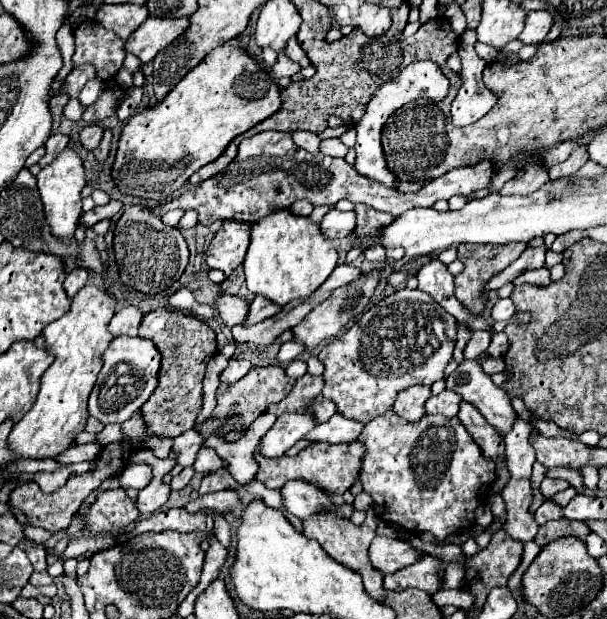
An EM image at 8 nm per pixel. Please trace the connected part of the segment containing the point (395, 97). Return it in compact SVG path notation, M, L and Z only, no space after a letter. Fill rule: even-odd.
M411 62L397 78L393 78L393 80L385 82L383 86L379 86L379 90L369 100L363 118L353 126L357 130L357 144L355 144L357 162L355 162L355 168L367 178L373 178L373 180L377 180L377 182L381 182L385 186L395 188L397 178L387 168L383 146L381 146L381 130L383 130L387 118L395 110L399 110L401 106L409 104L411 100L427 98L427 100L433 100L433 102L441 102L447 94L449 94L449 80L447 80L447 76L441 72L441 68L435 62Z

